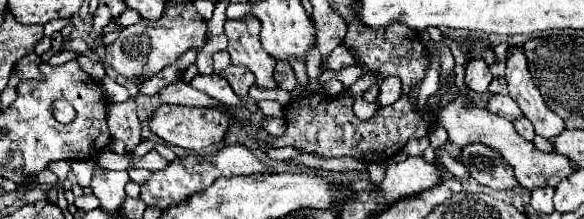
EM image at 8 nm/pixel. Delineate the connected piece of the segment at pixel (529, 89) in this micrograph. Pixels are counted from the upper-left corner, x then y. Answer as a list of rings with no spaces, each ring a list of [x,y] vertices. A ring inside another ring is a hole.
[[[511,47],[511,53],[507,57],[505,79],[509,85],[509,97],[519,103],[525,117],[533,123],[537,135],[541,135],[543,139],[547,139],[551,143],[551,139],[555,139],[555,135],[563,133],[565,123],[559,115],[551,113],[551,109],[539,97],[539,89],[531,81],[531,75],[527,69],[527,59],[525,59],[521,47]]]

